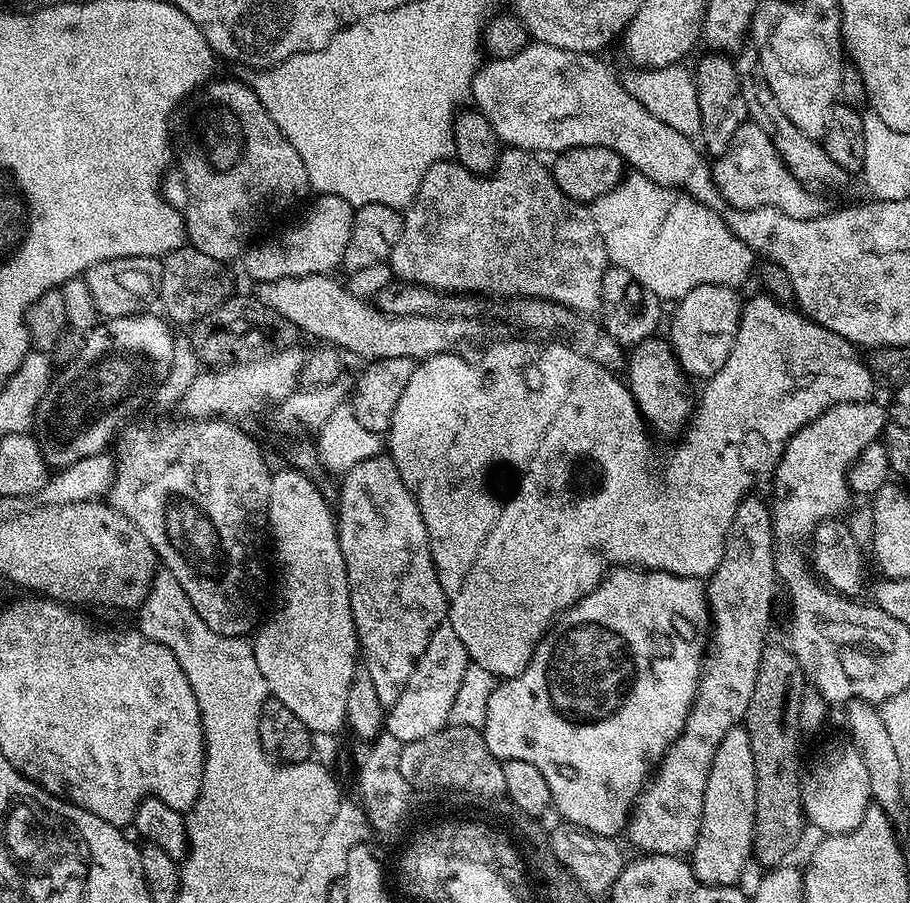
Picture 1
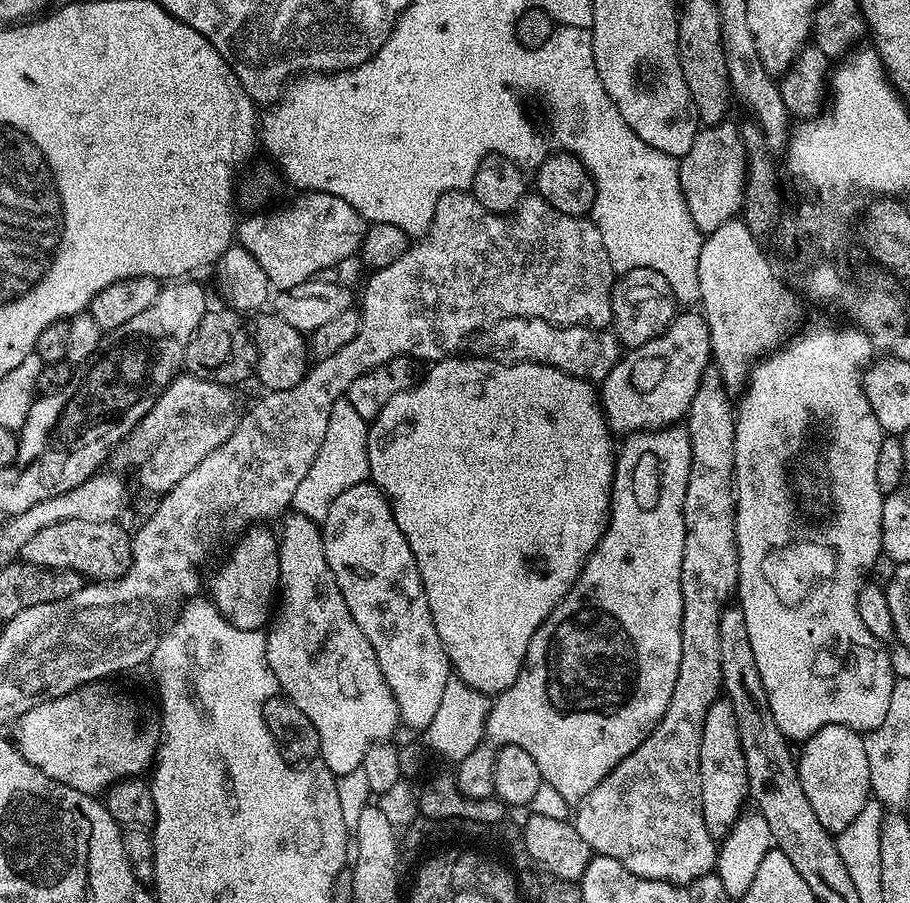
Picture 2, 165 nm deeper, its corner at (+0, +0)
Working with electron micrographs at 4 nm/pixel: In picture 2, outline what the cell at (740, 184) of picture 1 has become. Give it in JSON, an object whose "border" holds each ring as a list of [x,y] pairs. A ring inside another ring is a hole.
{"border":[[[725,122],[701,127],[694,138],[694,146],[690,146],[679,163],[681,188],[701,233],[713,232],[727,220],[737,219],[744,207],[745,172],[748,168],[741,129],[737,125]]]}

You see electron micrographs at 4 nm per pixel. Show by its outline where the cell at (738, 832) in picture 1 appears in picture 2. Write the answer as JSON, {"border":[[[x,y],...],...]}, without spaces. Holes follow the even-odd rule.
{"border":[[[726,698],[714,701],[706,712],[706,722],[702,726],[700,773],[706,830],[710,830],[713,838],[724,838],[745,811],[744,800],[749,799],[746,758],[738,734],[738,718],[734,718],[734,706]]]}

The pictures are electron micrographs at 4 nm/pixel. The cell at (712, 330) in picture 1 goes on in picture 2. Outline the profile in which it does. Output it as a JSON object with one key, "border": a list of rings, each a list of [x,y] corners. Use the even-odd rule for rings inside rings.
{"border":[[[696,310],[681,311],[664,332],[644,345],[625,351],[610,374],[606,374],[598,395],[613,433],[631,434],[672,426],[687,417],[690,402],[712,360],[708,323],[699,311],[692,311]]]}

